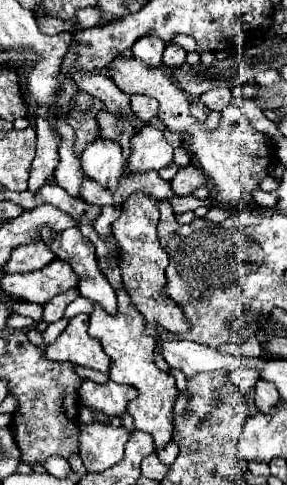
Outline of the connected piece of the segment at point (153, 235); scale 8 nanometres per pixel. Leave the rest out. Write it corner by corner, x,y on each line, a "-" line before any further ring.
133,194
133,198
129,198
121,210
123,210
121,216
113,222
113,236
117,238
119,248
123,250
119,268
131,304
139,314
143,314
145,322
151,326
159,324
173,334
189,332
191,324
187,322
183,310
173,300
165,298
165,284
167,284
165,268
169,264
169,256
157,240
157,220
159,220
157,200
147,198
143,194

